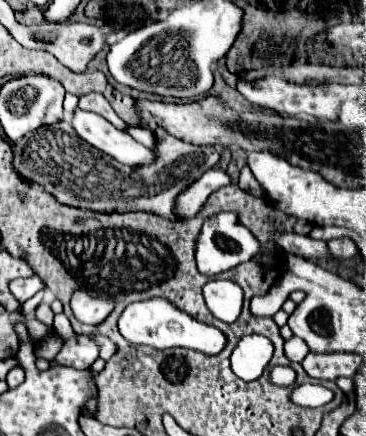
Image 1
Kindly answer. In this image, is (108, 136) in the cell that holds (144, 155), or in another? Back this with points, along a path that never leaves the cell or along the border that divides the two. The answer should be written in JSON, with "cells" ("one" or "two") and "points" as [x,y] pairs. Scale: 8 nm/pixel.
{"cells":"one","points":[[124,149]]}

